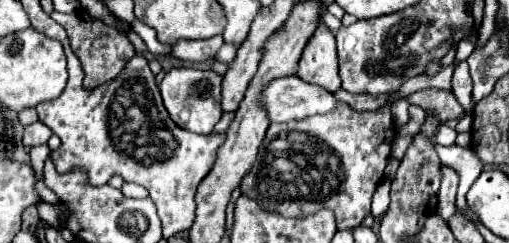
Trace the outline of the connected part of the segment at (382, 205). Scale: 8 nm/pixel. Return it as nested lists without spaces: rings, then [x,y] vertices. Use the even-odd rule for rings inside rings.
[[[383,180],[383,182],[379,184],[375,196],[373,196],[373,208],[371,208],[373,218],[381,218],[381,216],[387,212],[389,202],[391,202],[391,200],[389,200],[389,190],[391,190],[391,182],[389,182],[389,180]]]

